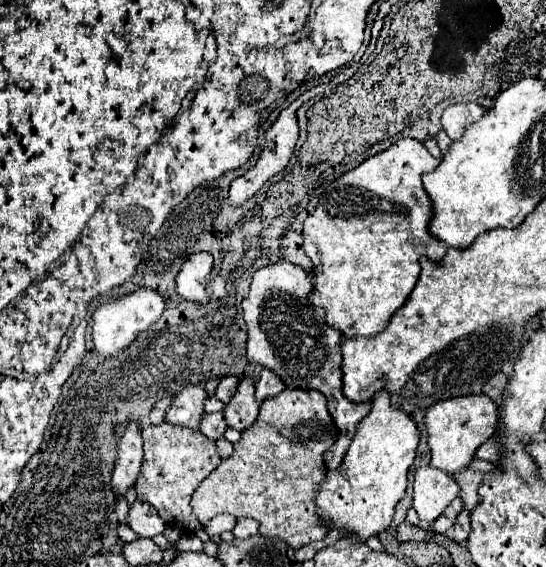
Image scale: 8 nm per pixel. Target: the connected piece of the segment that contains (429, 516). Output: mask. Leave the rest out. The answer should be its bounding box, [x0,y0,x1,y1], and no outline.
[414,467,460,523]

